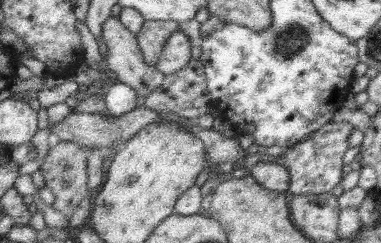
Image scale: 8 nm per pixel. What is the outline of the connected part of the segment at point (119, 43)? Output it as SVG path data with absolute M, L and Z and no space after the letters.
M118 17L103 22L102 37L108 51L107 68L116 73L120 83L130 85L138 98L142 100L162 84L166 74L143 60L136 35Z

